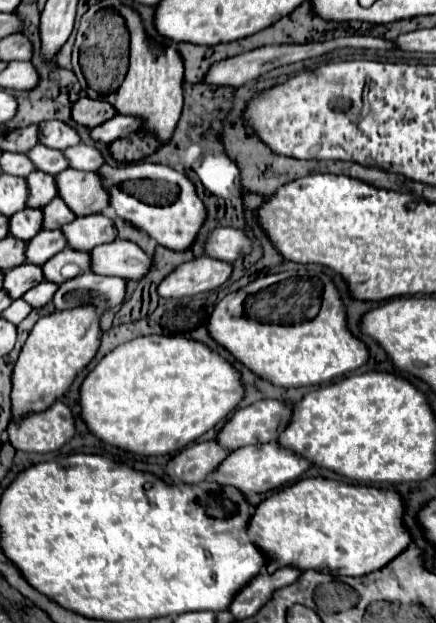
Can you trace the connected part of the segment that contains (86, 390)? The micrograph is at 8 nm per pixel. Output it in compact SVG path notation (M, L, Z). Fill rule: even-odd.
M144 336L120 344L86 374L80 386L80 418L98 440L140 456L176 452L214 428L242 400L238 372L208 346L184 336Z

